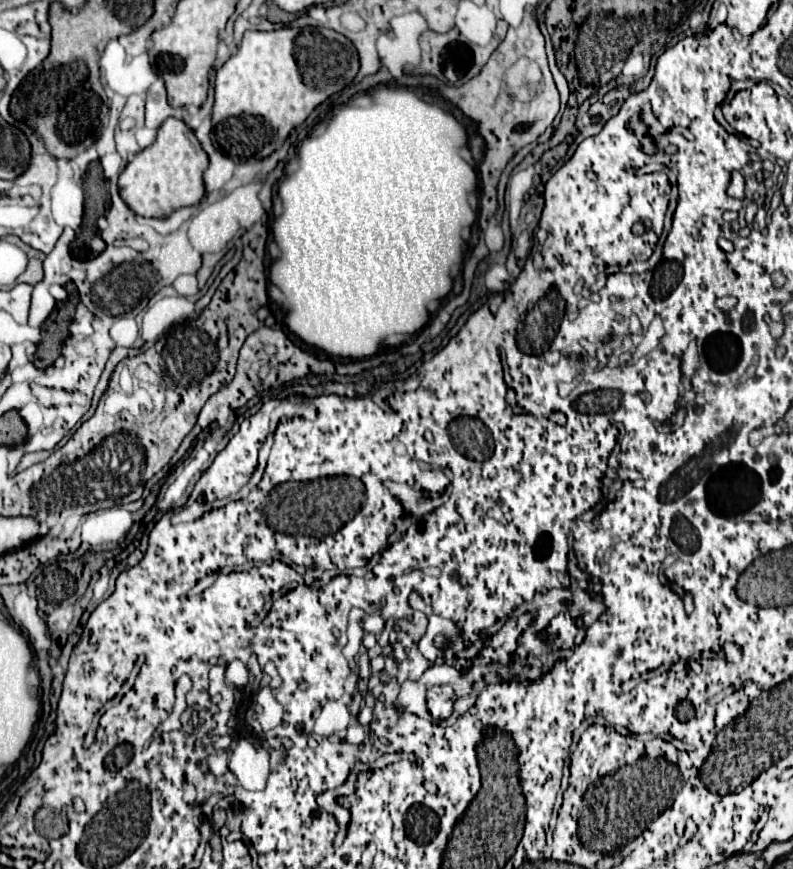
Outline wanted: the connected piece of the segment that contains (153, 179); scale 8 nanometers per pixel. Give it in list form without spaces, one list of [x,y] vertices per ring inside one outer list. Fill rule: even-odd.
[[[168,118],[160,130],[158,140],[138,152],[134,160],[124,168],[118,180],[124,202],[144,218],[168,218],[182,206],[200,204],[206,188],[202,174],[208,168],[208,154],[202,150],[196,134],[176,118]]]

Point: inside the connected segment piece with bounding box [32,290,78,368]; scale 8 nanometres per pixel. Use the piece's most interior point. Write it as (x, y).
(55, 330)

